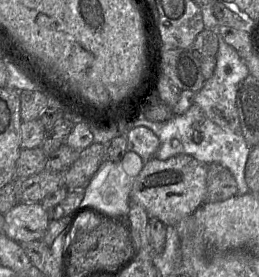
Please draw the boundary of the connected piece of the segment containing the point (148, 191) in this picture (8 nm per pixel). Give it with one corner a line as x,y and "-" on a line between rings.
180,154
158,160
146,161
141,172
133,178
130,192
131,204
140,205
149,218
157,218
166,226
174,226
183,218
194,214
205,202
208,165
190,155

